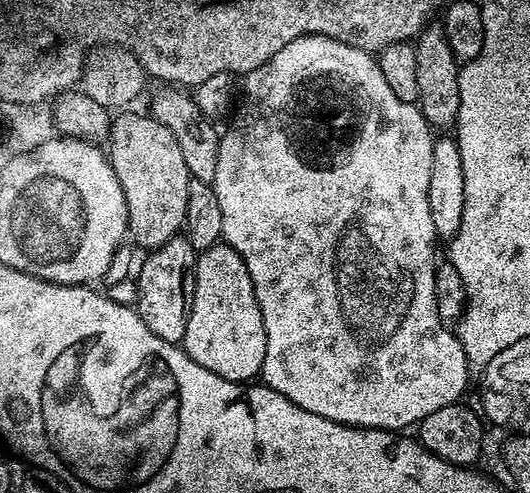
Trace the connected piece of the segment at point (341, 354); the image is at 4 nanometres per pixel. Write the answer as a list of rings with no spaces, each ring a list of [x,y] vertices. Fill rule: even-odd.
[[[313,34],[312,36],[300,37],[292,40],[292,44],[284,44],[272,60],[260,64],[252,72],[244,76],[246,82],[242,86],[242,103],[237,103],[232,117],[229,119],[230,127],[221,131],[218,140],[218,155],[216,156],[216,176],[213,180],[213,188],[216,192],[216,200],[220,200],[220,216],[222,217],[222,237],[221,241],[233,250],[238,252],[244,264],[248,268],[248,276],[252,278],[252,288],[256,292],[256,300],[260,304],[260,316],[264,320],[264,332],[266,333],[266,351],[264,352],[264,364],[260,375],[261,381],[265,385],[271,386],[280,396],[292,400],[304,412],[316,412],[316,416],[324,416],[328,420],[336,420],[345,426],[359,426],[365,430],[392,430],[395,432],[405,431],[405,426],[417,427],[418,423],[424,420],[424,416],[432,416],[439,408],[448,408],[459,401],[458,398],[466,390],[466,385],[470,382],[472,371],[470,362],[464,356],[464,348],[460,344],[457,333],[453,329],[445,330],[442,327],[442,318],[438,315],[438,282],[434,279],[434,242],[436,235],[432,228],[432,212],[428,208],[428,176],[432,173],[432,152],[436,141],[435,131],[426,123],[426,117],[422,115],[421,109],[415,103],[405,103],[400,100],[396,93],[392,92],[392,87],[384,72],[379,66],[379,59],[373,53],[352,48],[338,40],[332,40],[326,36]]]

